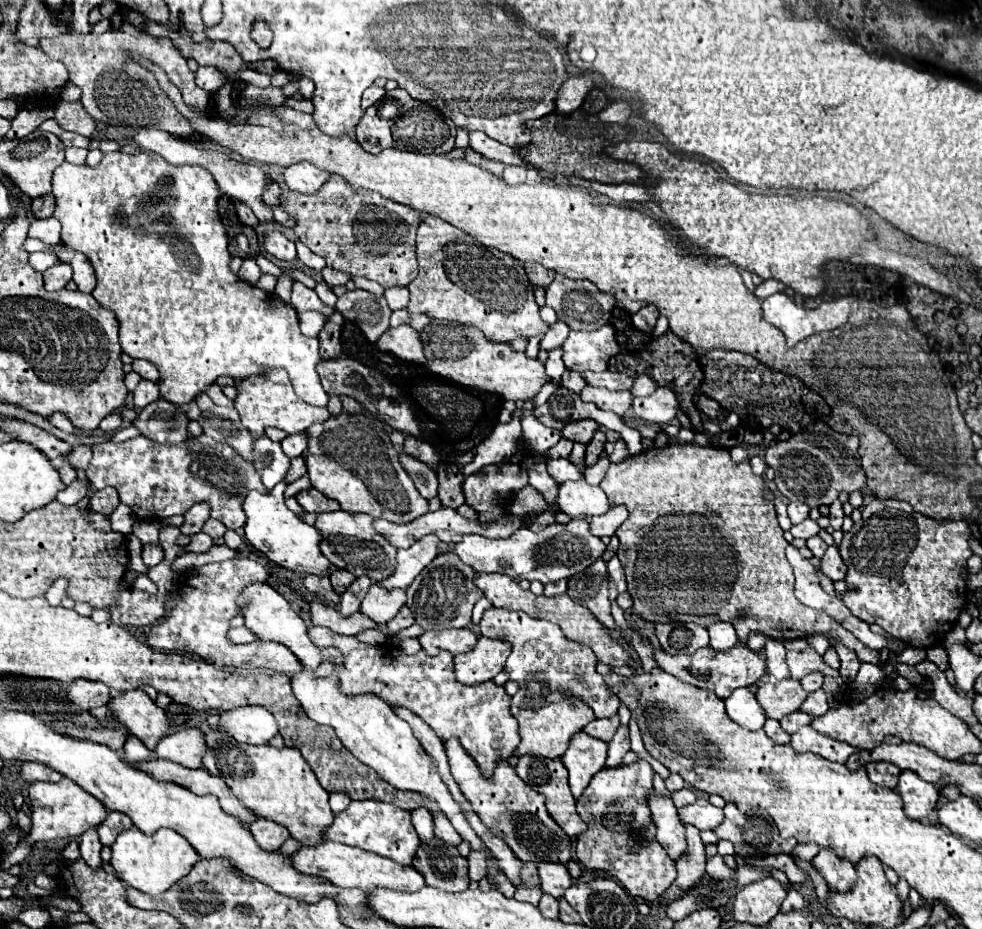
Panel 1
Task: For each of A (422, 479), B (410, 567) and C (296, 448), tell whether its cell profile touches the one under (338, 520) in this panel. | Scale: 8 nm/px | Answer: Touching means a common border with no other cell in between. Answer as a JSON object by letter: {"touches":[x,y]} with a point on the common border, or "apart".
{"A":"apart","B":{"touches":[392,567]},"C":"apart"}

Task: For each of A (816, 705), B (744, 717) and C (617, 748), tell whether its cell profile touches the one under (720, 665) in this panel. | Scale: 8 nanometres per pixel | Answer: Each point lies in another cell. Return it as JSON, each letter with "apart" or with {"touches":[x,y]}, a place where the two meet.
{"A":"apart","B":{"touches":[733,691]},"C":"apart"}

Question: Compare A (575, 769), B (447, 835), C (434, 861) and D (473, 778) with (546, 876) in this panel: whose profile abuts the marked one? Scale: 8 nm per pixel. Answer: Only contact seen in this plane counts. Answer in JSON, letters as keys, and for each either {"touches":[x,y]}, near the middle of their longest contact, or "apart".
{"A":"apart","B":"apart","C":"apart","D":{"touches":[551,861]}}

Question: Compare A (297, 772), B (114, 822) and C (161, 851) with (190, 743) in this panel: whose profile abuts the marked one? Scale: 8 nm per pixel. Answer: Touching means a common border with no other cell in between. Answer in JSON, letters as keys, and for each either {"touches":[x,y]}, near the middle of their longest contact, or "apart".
{"A":{"touches":[204,749]},"B":"apart","C":"apart"}

